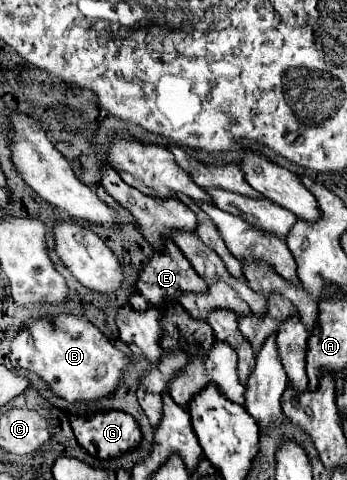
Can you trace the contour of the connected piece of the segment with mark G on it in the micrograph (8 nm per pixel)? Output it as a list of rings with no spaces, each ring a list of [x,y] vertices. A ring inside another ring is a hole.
[[[121,411],[97,413],[87,419],[71,417],[71,427],[79,445],[101,461],[115,459],[137,449],[143,439],[137,421]]]

